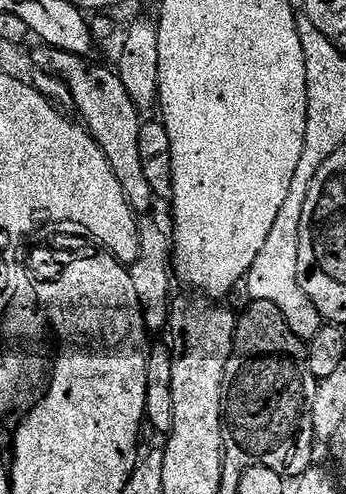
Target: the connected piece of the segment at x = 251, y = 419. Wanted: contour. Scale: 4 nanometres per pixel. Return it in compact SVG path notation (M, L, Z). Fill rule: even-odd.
M268 300L251 301L243 314L237 315L238 327L234 330L234 350L226 361L226 385L222 408L223 431L234 441L234 446L250 464L273 466L283 475L301 476L315 465L314 425L312 399L318 390L319 379L313 378L306 363L308 346L296 337L284 320L284 312Z

